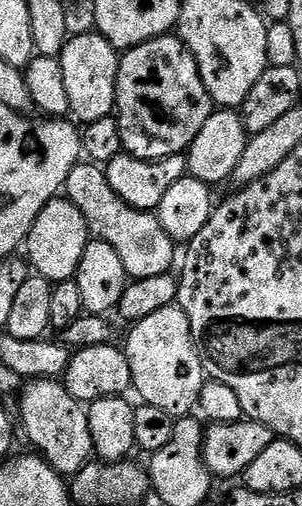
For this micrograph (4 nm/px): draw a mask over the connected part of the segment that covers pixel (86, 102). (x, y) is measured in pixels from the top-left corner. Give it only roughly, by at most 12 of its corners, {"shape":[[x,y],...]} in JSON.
{"shape":[[72,35],[57,58],[70,115],[83,126],[115,112],[120,53]]}

